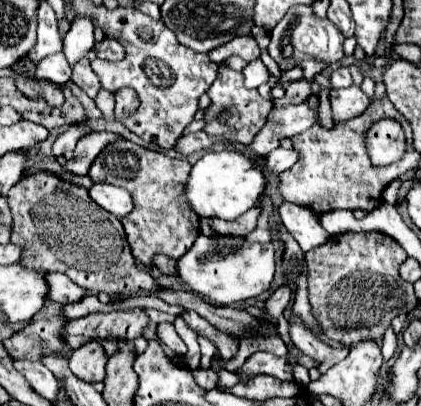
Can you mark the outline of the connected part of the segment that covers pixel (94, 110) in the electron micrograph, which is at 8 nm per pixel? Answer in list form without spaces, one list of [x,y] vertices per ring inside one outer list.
[[[71,80],[67,83],[59,85],[59,88],[62,90],[63,88],[68,87],[74,96],[76,96],[81,104],[83,105],[89,119],[98,119],[102,118],[103,115],[101,111],[97,108],[93,99],[89,98],[87,94],[85,94],[78,86],[76,86]]]

